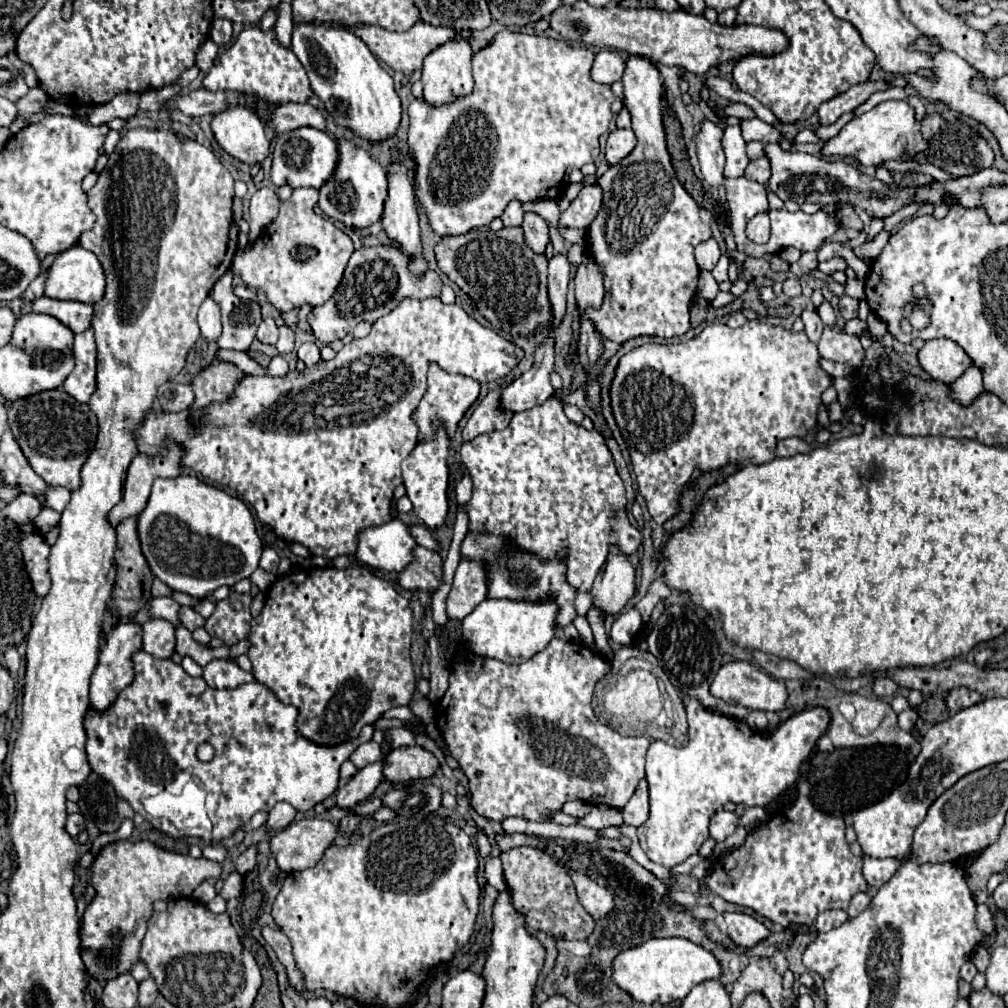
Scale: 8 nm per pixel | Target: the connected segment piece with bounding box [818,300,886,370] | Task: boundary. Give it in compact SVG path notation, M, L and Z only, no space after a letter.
M824 300L818 306L818 314L824 322L824 334L818 342L818 352L822 358L834 360L834 362L846 362L854 368L868 364L868 368L872 368L872 370L874 370L874 360L878 354L882 354L886 358L886 352L880 342L874 342L870 346L870 350L864 354L860 340L856 336L848 336L844 332L840 332L840 328L836 326L836 312L828 300Z

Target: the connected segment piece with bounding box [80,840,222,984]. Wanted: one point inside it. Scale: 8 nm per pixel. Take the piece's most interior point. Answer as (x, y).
(129, 877)

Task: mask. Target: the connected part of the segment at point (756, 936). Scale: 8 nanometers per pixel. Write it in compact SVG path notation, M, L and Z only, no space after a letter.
M732 912L732 914L724 914L722 918L730 940L740 948L754 948L760 940L770 936L770 930L762 922L754 920L752 916Z

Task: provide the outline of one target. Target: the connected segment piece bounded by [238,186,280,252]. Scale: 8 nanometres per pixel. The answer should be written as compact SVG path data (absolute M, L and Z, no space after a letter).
M260 188L250 202L250 232L248 232L248 244L244 248L238 248L238 252L248 252L252 244L258 240L260 232L278 216L278 206L280 200L274 190L270 188Z

